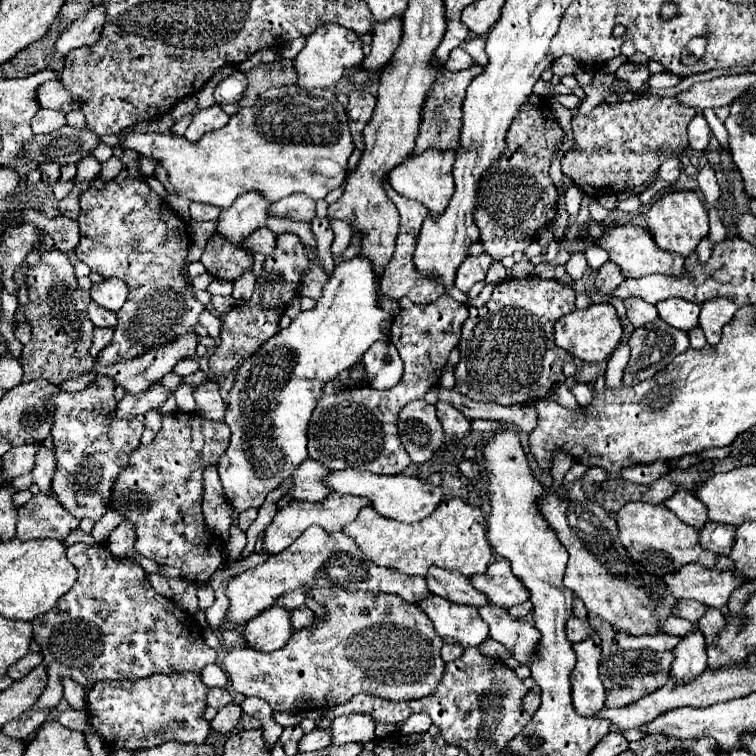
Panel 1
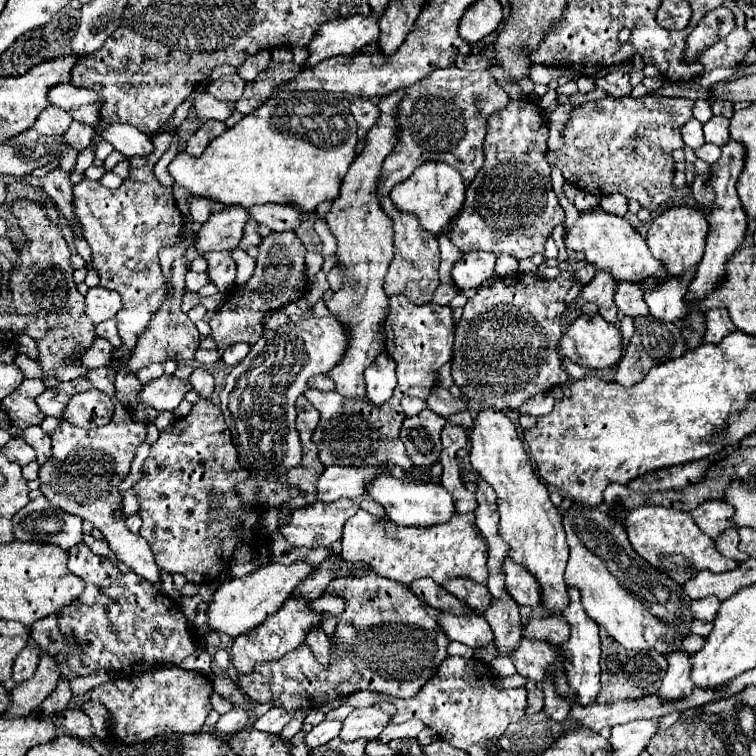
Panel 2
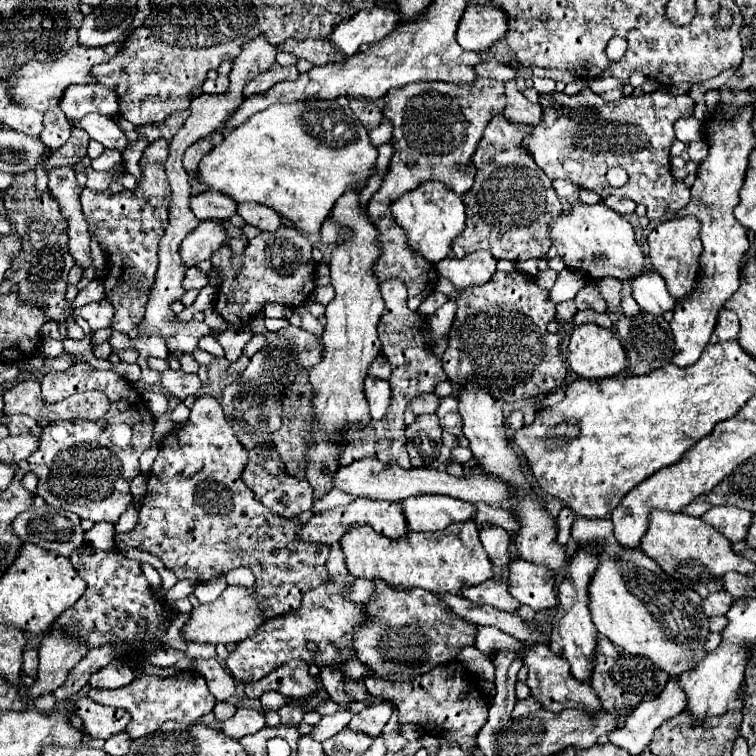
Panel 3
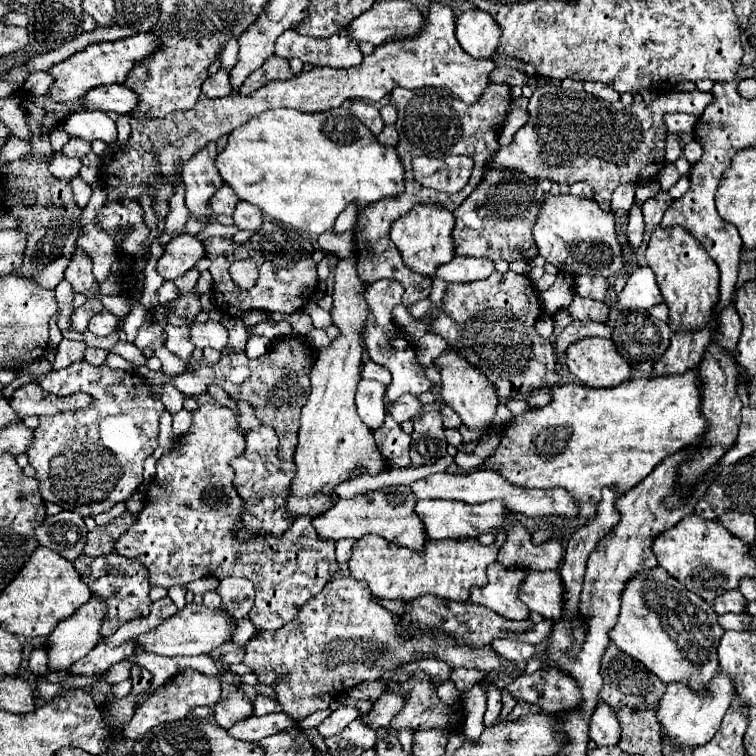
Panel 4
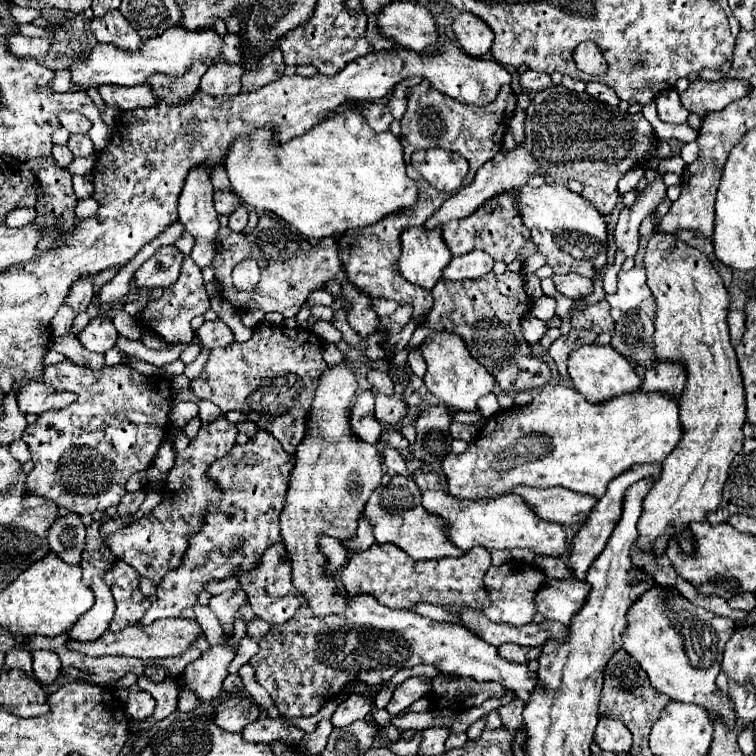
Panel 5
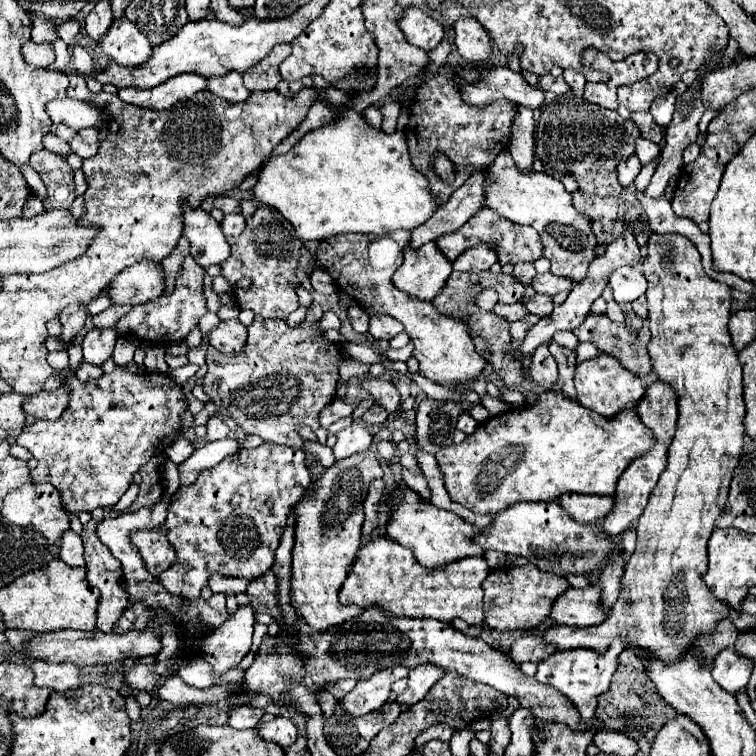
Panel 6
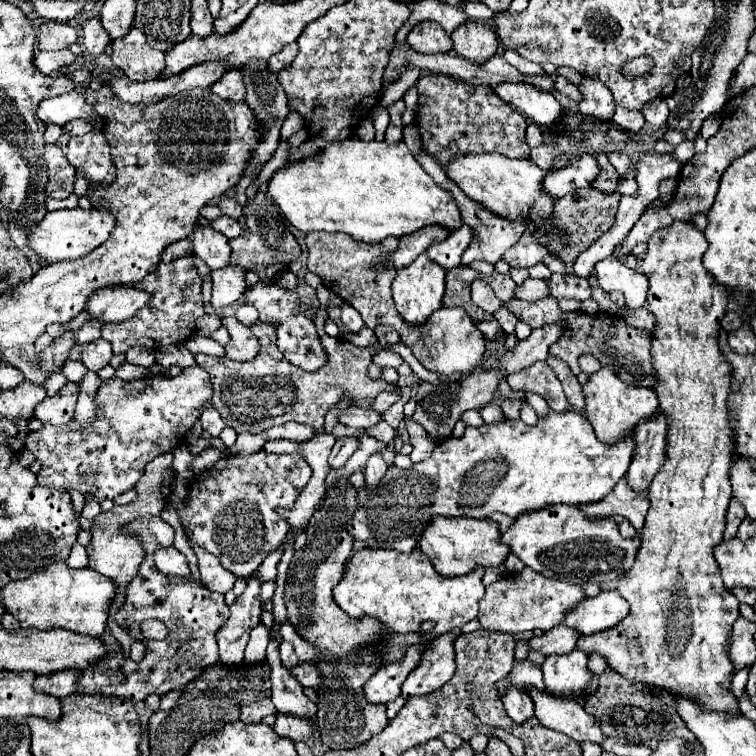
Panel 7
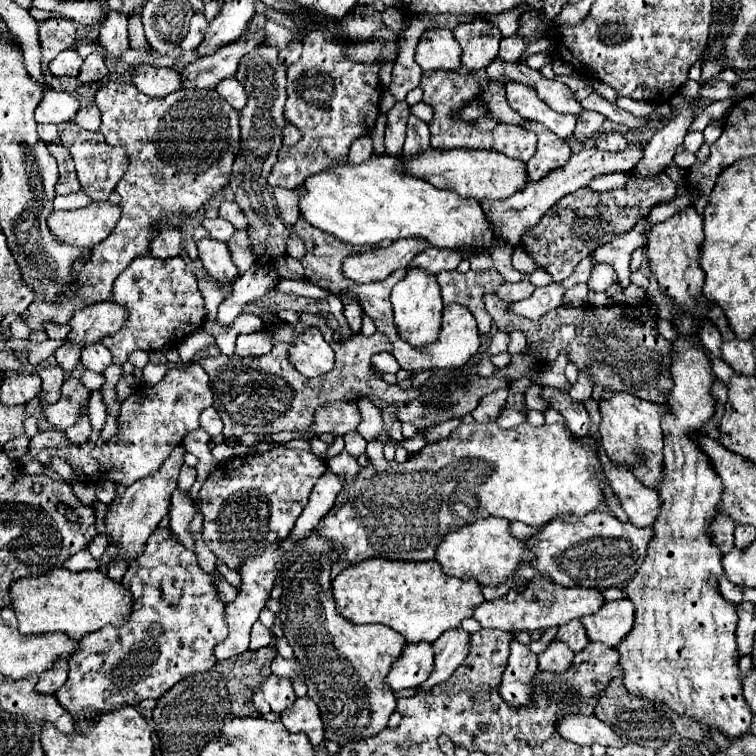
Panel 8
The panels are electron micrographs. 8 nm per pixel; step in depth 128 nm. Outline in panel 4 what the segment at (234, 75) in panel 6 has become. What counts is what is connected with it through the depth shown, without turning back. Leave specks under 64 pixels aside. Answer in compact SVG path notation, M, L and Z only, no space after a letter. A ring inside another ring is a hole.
M218 70L216 74L208 76L202 84L202 92L208 98L222 98L222 96L230 96L232 94L232 86L230 86L230 72L228 70Z

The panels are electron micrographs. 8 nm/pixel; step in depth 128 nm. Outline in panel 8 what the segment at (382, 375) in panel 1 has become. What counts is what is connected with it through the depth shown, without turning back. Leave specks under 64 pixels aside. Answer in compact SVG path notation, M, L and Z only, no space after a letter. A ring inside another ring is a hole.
M496 422L488 424L460 424L448 438L440 438L434 444L424 446L420 452L410 456L410 462L400 464L400 478L396 480L396 472L392 476L380 476L376 472L376 480L360 480L356 478L360 474L358 460L352 458L346 450L334 458L328 460L328 470L336 476L344 476L344 498L346 502L340 508L332 508L314 530L304 534L300 538L300 546L294 546L292 552L280 552L280 542L268 546L260 556L254 556L252 560L244 560L240 564L240 592L234 602L226 606L224 618L228 624L228 638L220 642L214 648L214 654L218 660L226 660L230 656L242 654L248 650L248 638L250 638L250 626L258 620L260 610L264 608L266 600L270 598L270 590L274 588L276 578L280 572L286 572L300 554L312 554L320 552L326 556L324 546L340 548L336 560L332 564L360 564L366 558L386 558L386 560L406 560L406 562L428 562L436 558L436 548L440 540L458 526L474 524L476 520L496 516L506 520L518 520L528 526L542 528L548 524L548 520L554 520L556 516L564 514L576 514L584 516L598 508L602 500L602 486L604 486L604 472L598 460L598 450L590 446L576 444L570 430L564 424L544 424L540 428L534 428L532 424L520 424L512 430L500 428Z

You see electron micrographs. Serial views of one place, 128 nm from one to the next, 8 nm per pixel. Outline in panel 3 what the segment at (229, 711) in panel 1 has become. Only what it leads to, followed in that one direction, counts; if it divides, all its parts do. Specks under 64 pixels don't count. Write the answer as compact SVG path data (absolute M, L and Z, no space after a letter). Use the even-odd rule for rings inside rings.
M242 706L242 708L238 708L238 712L230 720L222 722L222 732L234 740L240 740L242 736L254 734L254 732L262 730L264 726L266 726L264 714Z

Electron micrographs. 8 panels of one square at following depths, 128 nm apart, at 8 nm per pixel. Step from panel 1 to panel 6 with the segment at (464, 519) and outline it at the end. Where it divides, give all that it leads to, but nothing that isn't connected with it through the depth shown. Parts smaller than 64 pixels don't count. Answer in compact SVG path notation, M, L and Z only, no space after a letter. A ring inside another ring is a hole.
M384 536L370 540L360 548L348 578L344 580L338 600L340 604L356 604L360 608L378 606L390 618L434 618L452 622L454 618L466 624L482 624L482 582L490 568L482 556L464 558L446 568L424 568L414 558L412 550L388 540Z

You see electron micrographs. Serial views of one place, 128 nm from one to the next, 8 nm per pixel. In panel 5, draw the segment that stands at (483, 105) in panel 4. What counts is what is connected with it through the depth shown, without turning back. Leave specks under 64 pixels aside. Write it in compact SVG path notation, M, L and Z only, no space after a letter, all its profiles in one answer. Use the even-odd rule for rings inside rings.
M428 80L410 88L408 108L400 120L400 126L402 126L400 142L404 146L404 160L408 164L408 174L416 176L416 170L412 168L412 162L410 162L410 156L416 150L428 150L428 148L440 146L444 150L458 152L468 160L470 164L470 172L466 176L466 184L468 184L476 174L476 170L502 150L502 138L508 132L508 120L512 118L514 110L516 110L516 96L510 86L504 86L496 96L496 100L488 106L460 104L450 96L438 92L432 84L428 84ZM440 194L438 198L428 198L424 202L418 202L412 210L404 210L404 212L392 214L392 216L386 216L384 220L380 220L372 226L366 226L366 228L348 230L336 240L338 252L340 252L340 262L346 270L348 282L354 284L360 292L368 294L370 298L388 298L388 300L394 300L398 304L410 304L414 308L412 320L416 324L426 322L426 316L432 308L432 296L428 290L418 288L400 276L400 272L398 272L400 232L404 232L404 228L424 224L442 206L444 198L448 198L448 196Z

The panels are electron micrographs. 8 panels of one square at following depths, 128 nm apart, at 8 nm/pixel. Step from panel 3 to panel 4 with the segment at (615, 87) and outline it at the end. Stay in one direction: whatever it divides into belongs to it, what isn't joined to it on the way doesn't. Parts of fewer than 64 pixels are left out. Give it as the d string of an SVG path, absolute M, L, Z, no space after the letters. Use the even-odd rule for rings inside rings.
M586 82L586 84L584 84L584 90L586 90L588 94L592 94L592 96L600 98L600 100L606 100L606 102L616 102L616 100L620 100L620 94L618 94L614 88L610 88L610 86L606 86L606 84L600 84L600 82Z

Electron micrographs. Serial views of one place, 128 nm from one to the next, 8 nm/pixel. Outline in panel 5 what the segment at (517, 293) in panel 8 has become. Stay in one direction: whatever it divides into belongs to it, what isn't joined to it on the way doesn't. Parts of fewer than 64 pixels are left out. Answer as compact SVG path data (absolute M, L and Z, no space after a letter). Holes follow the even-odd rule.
M552 274L550 280L554 282L556 290L572 300L588 296L592 292L592 280L576 276L576 274Z

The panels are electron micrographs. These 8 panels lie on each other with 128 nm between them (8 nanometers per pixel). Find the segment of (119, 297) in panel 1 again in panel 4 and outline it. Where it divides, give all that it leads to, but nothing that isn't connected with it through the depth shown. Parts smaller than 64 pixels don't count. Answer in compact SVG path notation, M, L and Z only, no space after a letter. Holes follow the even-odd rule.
M102 310L100 314L92 316L92 320L88 324L88 330L100 338L116 332L116 328L118 328L118 318L108 310Z

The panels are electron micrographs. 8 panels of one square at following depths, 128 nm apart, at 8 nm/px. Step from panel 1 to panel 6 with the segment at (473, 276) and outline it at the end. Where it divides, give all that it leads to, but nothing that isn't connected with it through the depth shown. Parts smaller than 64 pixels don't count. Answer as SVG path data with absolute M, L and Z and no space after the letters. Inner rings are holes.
M482 242L482 244L476 244L474 248L462 252L452 266L458 272L480 272L480 270L488 270L496 262L498 262L498 258L496 258L494 244Z

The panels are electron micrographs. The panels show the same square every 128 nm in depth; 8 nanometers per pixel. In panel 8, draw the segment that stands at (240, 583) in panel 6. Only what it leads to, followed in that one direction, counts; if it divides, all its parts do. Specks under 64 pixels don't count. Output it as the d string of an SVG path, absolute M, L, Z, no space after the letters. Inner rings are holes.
M356 430L344 434L344 442L346 442L346 450L348 450L354 458L358 458L360 454L366 452L366 444L368 444L368 442L366 442ZM326 472L316 482L316 486L314 486L314 490L310 494L310 502L306 504L306 508L300 514L294 530L290 532L292 538L290 540L284 540L280 544L282 550L292 550L294 544L296 544L296 540L302 538L306 532L310 532L318 524L318 520L334 506L336 496L340 494L340 490L342 490L342 480L338 476L334 476L332 472ZM176 490L172 494L172 504L170 504L170 528L180 536L180 542L190 550L194 550L194 538L188 532L188 524L194 518L194 514L196 514L196 508L190 496Z

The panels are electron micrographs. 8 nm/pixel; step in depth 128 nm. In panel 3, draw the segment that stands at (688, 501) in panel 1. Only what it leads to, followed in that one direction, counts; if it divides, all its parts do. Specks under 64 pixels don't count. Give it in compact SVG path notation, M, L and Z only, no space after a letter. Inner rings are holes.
M716 506L710 512L706 512L702 520L712 524L730 542L740 542L746 538L746 532L752 522L752 512L732 506Z

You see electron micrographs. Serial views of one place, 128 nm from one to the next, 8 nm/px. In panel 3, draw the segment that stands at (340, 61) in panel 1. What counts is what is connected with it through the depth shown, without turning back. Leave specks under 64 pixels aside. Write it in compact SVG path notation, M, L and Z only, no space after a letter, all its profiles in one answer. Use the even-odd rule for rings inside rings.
M374 6L372 10L360 10L350 20L340 22L332 34L332 44L346 56L360 50L362 44L374 44L388 36L400 22L400 14L390 6Z

